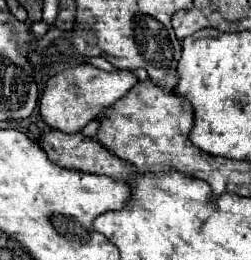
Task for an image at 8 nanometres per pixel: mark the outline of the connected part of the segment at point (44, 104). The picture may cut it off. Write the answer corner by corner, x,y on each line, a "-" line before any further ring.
89,63
77,65
61,71
59,75
47,81
39,99
39,113
49,127
59,129
63,133
77,133
91,119
95,119
103,109
111,107
117,99
121,99
135,83
137,77
131,71
123,71
123,69
101,71

